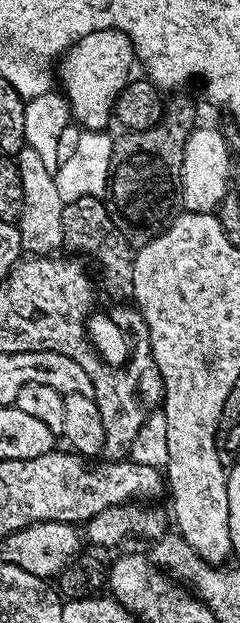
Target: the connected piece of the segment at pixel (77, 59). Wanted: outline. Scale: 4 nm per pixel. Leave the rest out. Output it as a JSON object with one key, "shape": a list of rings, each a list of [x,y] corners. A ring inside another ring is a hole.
{"shape":[[[100,30],[99,32],[91,32],[87,36],[83,36],[83,40],[76,42],[72,48],[65,51],[61,55],[55,66],[55,74],[59,79],[60,89],[69,101],[69,112],[74,119],[77,118],[82,122],[85,130],[104,131],[105,125],[108,124],[109,118],[114,117],[115,103],[117,97],[121,95],[121,90],[125,83],[130,81],[134,66],[135,55],[131,40],[121,30]]]}

